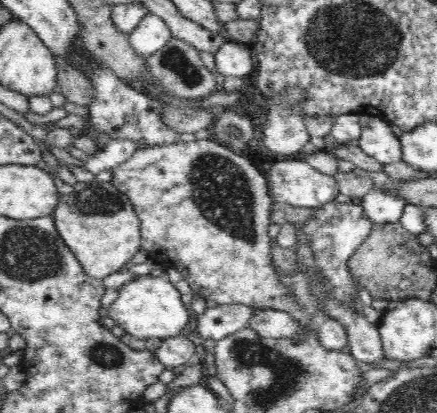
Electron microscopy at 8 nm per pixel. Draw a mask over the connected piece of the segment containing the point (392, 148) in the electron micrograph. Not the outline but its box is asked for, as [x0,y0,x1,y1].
[356,115,402,164]

